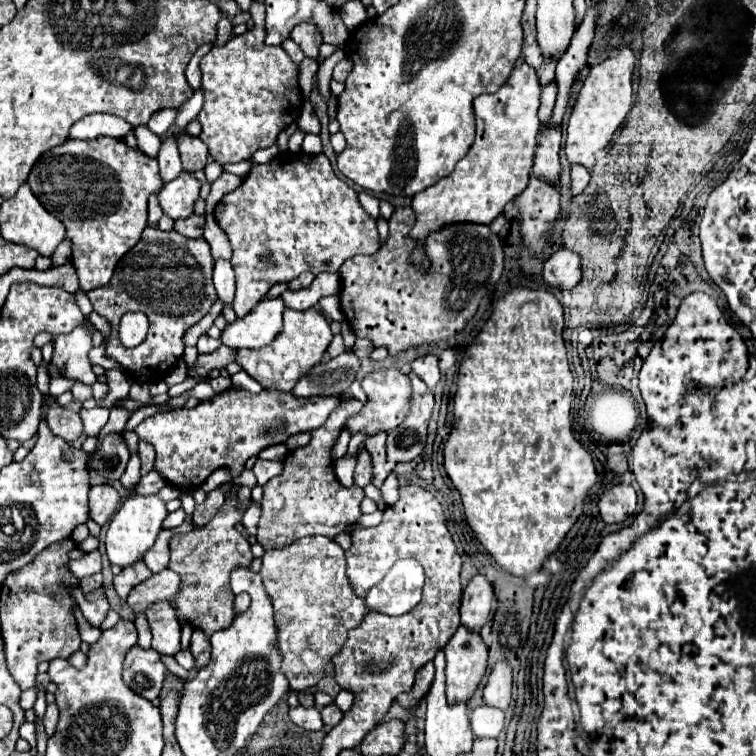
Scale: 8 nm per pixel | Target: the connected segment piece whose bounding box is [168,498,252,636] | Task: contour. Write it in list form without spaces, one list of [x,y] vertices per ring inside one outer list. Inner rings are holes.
[[[226,500],[226,504],[222,506],[222,510],[202,528],[192,528],[190,532],[184,532],[184,534],[174,534],[170,538],[170,564],[168,568],[174,570],[180,578],[182,578],[182,588],[184,592],[180,594],[180,614],[186,618],[186,620],[192,620],[192,624],[200,630],[204,630],[208,636],[212,632],[218,632],[222,628],[228,628],[234,620],[234,606],[232,606],[232,600],[234,600],[234,594],[230,590],[230,570],[236,568],[236,566],[248,566],[250,560],[252,560],[252,552],[250,552],[250,544],[246,540],[246,536],[242,536],[234,526],[240,522],[242,514],[244,514],[244,508],[248,506],[248,502],[242,506],[242,508],[236,508],[236,500]]]

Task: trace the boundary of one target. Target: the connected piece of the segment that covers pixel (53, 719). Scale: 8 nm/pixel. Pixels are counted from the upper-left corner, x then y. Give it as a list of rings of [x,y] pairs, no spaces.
[[[48,704],[46,716],[44,716],[44,726],[46,726],[48,736],[52,736],[52,732],[56,730],[56,724],[58,724],[58,706],[56,704]]]

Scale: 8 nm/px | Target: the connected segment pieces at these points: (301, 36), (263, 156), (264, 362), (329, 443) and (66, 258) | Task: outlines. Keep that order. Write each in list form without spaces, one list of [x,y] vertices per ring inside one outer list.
[[[304,22],[300,26],[296,26],[292,32],[292,40],[302,48],[304,56],[308,56],[312,60],[318,58],[318,46],[322,44],[322,36],[314,24]]]
[[[272,144],[272,146],[256,152],[256,154],[252,156],[252,162],[254,162],[254,164],[264,164],[264,162],[272,160],[276,154],[280,154],[280,148],[278,148],[278,144]]]
[[[286,308],[284,328],[280,336],[276,336],[276,340],[264,348],[240,350],[236,356],[236,362],[244,368],[244,372],[248,372],[264,388],[276,388],[282,392],[290,392],[302,376],[306,376],[316,364],[320,364],[330,342],[332,342],[330,326],[318,308],[308,308],[304,312]]]
[[[352,398],[348,404],[342,404],[328,416],[328,420],[310,432],[312,440],[296,448],[284,458],[284,470],[280,476],[268,480],[264,484],[264,498],[262,498],[262,518],[258,522],[258,544],[264,550],[282,548],[286,544],[296,542],[302,536],[322,534],[326,538],[334,538],[336,534],[344,532],[346,526],[354,524],[362,512],[360,502],[364,498],[364,490],[360,486],[342,486],[334,474],[334,458],[332,448],[344,428],[344,422],[362,410],[360,400]]]
[[[64,240],[64,244],[60,244],[60,248],[56,248],[56,252],[52,254],[52,264],[60,266],[70,262],[70,258],[72,258],[72,242]]]

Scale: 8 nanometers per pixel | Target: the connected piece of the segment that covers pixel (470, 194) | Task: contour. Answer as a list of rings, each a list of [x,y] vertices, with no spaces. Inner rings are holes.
[[[516,64],[506,84],[494,94],[482,94],[474,100],[476,112],[476,138],[466,156],[456,164],[454,172],[438,180],[436,184],[428,186],[424,192],[418,192],[412,200],[412,208],[416,212],[416,222],[412,228],[412,238],[424,242],[428,232],[442,228],[450,222],[476,222],[476,224],[490,224],[510,202],[528,186],[528,176],[534,164],[534,152],[538,144],[538,108],[540,108],[540,92],[542,84],[538,80],[536,70],[530,64]]]

